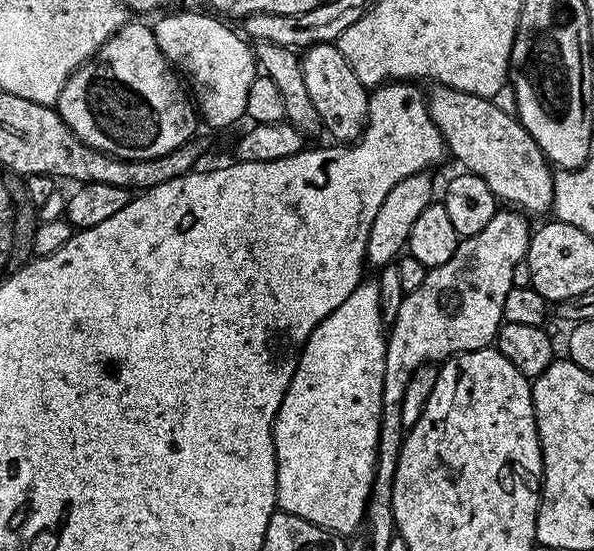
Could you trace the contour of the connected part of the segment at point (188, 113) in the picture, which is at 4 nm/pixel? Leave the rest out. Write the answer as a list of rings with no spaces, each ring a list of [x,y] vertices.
[[[128,21],[90,60],[78,66],[67,78],[65,88],[61,88],[57,103],[61,120],[86,146],[125,160],[149,160],[173,152],[173,148],[192,141],[197,123],[196,107],[180,75],[157,46],[154,29],[139,22],[142,21]]]

